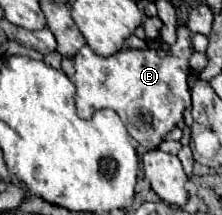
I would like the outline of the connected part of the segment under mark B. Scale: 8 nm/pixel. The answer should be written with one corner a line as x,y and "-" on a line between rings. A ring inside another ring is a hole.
180,24
176,28
176,44
170,50
156,48
126,49
112,56
98,56
90,46
84,46
74,56
76,74
72,78
76,86
76,110
80,118
90,118
96,110
114,110
128,128
128,134
146,146
158,148
162,138
182,120
186,104
190,100
188,60
194,52
192,32

